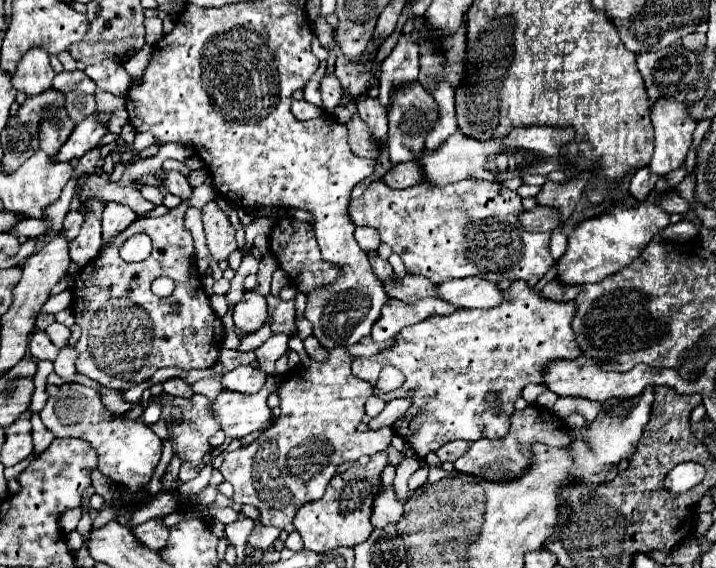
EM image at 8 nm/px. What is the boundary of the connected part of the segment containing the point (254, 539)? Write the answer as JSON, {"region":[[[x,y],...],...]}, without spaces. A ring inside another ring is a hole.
{"region":[[[256,525],[250,539],[248,539],[248,545],[250,547],[258,547],[258,549],[268,549],[280,535],[282,529],[278,527],[264,527],[264,525]]]}

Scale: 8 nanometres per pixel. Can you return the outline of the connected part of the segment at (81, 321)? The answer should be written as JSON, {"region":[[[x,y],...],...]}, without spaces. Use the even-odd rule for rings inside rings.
{"region":[[[184,203],[176,209],[170,209],[164,217],[138,217],[130,223],[122,233],[118,233],[110,243],[102,245],[96,259],[86,263],[76,273],[76,281],[72,287],[72,303],[70,311],[76,317],[76,323],[82,327],[82,337],[76,343],[78,359],[76,359],[76,371],[98,381],[104,387],[110,389],[130,389],[142,381],[148,381],[158,369],[166,367],[178,367],[178,369],[206,369],[212,367],[218,361],[220,355],[220,343],[224,339],[224,327],[218,319],[218,315],[210,309],[208,295],[202,289],[200,273],[196,269],[196,255],[192,245],[192,235],[184,227],[184,213],[188,207]],[[146,233],[152,237],[154,249],[150,257],[142,263],[126,263],[120,259],[118,249],[120,245],[136,235]],[[156,277],[170,277],[176,283],[176,289],[170,297],[156,297],[150,291],[150,285]],[[172,303],[180,303],[182,311],[172,313]]]}

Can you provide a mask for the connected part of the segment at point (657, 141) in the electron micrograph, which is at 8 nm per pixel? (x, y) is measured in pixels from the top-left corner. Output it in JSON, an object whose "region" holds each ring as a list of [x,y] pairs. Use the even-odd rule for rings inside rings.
{"region":[[[664,99],[652,107],[652,125],[654,155],[648,169],[650,173],[666,175],[686,163],[686,153],[692,145],[696,121],[688,119],[684,103]]]}

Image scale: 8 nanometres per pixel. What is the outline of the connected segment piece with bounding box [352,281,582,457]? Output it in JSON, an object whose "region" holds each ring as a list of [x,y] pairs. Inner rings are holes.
{"region":[[[514,281],[506,289],[506,299],[502,305],[492,309],[458,309],[452,315],[434,315],[416,325],[404,327],[396,335],[396,345],[392,349],[366,359],[356,357],[352,361],[352,371],[356,377],[368,381],[370,385],[376,385],[378,373],[384,365],[392,365],[404,373],[406,381],[400,389],[390,393],[382,393],[376,389],[376,395],[384,401],[392,401],[396,397],[404,397],[408,389],[416,391],[412,397],[412,407],[406,411],[404,417],[394,423],[392,429],[406,443],[412,443],[418,457],[426,457],[430,451],[436,451],[444,443],[454,439],[476,441],[482,437],[504,437],[508,433],[508,419],[514,411],[514,401],[522,395],[522,389],[528,383],[542,383],[548,363],[556,359],[582,357],[582,349],[578,349],[578,343],[574,341],[574,331],[570,329],[574,309],[574,301],[552,301],[540,295],[540,291],[530,287],[526,281]],[[490,391],[498,393],[496,407],[500,411],[494,411],[494,403],[486,403],[486,395]]]}

